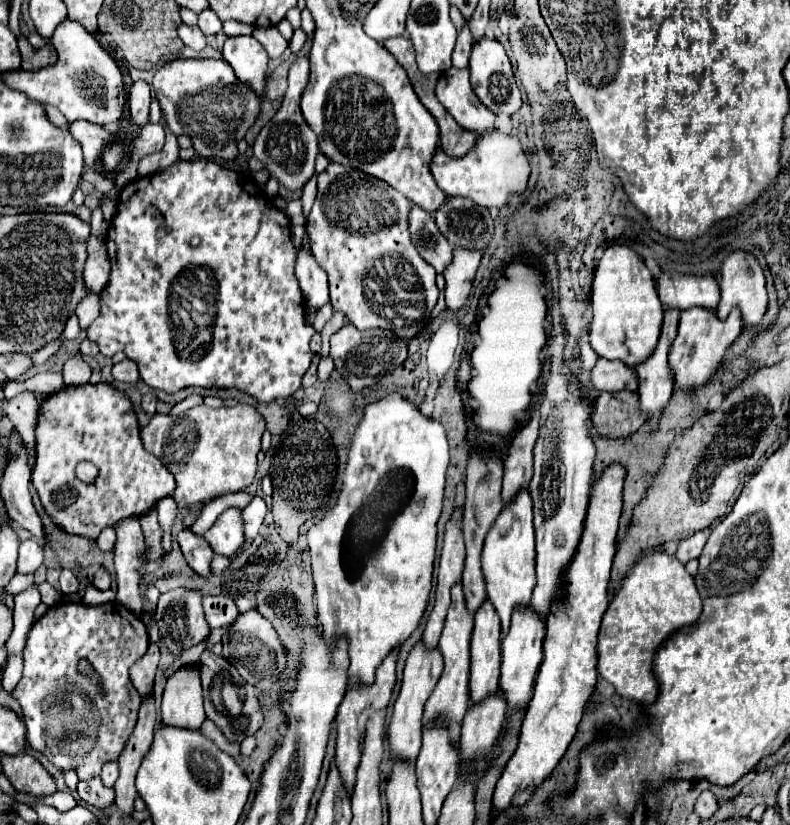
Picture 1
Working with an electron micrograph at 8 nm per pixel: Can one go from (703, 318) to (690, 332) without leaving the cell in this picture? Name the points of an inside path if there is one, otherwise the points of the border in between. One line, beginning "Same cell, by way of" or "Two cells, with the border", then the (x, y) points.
Same cell, by way of (699, 327)

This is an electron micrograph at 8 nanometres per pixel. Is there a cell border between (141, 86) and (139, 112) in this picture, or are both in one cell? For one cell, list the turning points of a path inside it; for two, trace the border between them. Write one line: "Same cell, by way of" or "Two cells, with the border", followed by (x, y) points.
Same cell, by way of (143, 113)

